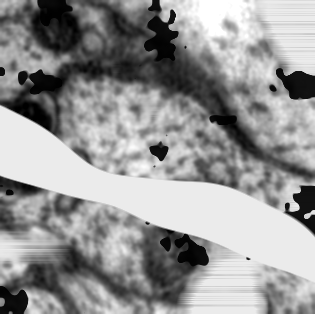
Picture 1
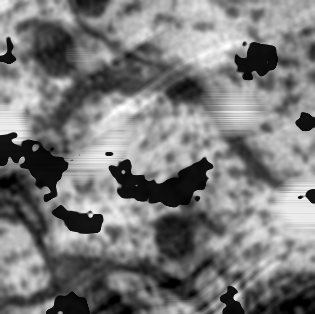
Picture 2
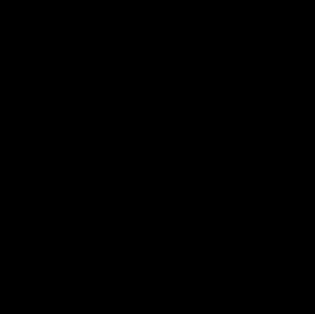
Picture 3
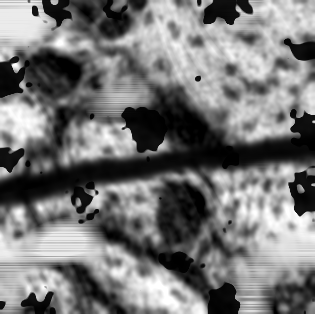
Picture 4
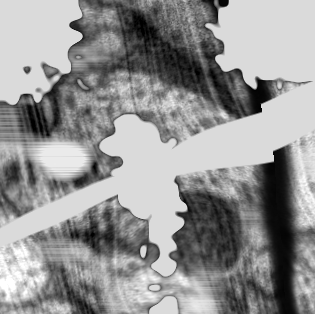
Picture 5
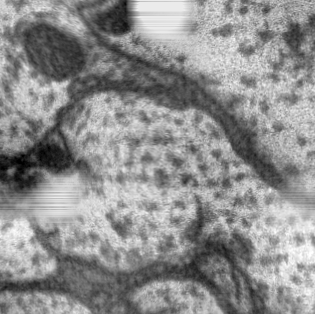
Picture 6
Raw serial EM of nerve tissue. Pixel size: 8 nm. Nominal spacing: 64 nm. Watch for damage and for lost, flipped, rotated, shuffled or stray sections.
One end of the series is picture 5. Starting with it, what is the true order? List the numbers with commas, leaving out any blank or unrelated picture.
5, 1, 4, 2, 6

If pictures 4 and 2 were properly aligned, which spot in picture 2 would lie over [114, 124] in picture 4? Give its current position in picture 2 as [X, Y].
[128, 96]

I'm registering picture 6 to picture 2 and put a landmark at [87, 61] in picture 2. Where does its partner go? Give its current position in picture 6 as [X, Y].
[89, 66]

